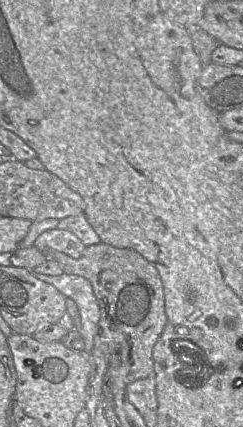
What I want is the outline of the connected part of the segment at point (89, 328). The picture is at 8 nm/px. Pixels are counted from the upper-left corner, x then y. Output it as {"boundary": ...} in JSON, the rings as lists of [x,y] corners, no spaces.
{"boundary":[[[30,272],[35,278],[53,286],[76,304],[80,316],[80,330],[77,332],[84,341],[83,351],[89,354],[93,350],[93,340],[100,317],[98,302],[91,283],[77,275],[63,273],[58,276],[47,276]]]}

